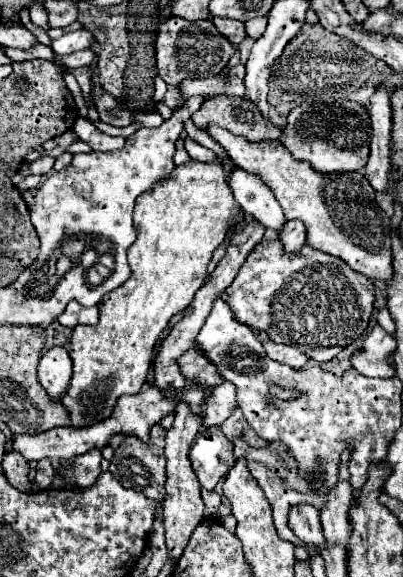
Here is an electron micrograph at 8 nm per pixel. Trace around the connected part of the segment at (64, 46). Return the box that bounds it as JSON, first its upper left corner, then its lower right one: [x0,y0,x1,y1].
[50,29,92,55]

